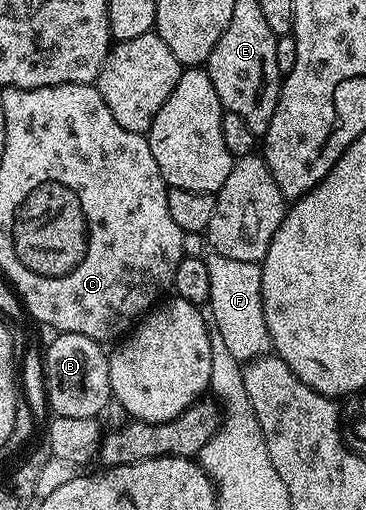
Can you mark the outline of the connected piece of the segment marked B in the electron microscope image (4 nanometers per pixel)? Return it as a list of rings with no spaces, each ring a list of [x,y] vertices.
[[[60,333],[54,343],[43,350],[44,389],[48,393],[48,408],[57,417],[70,419],[99,418],[100,412],[113,400],[108,370],[109,354],[101,342],[86,335]]]

